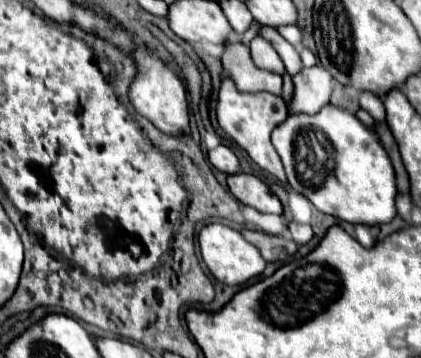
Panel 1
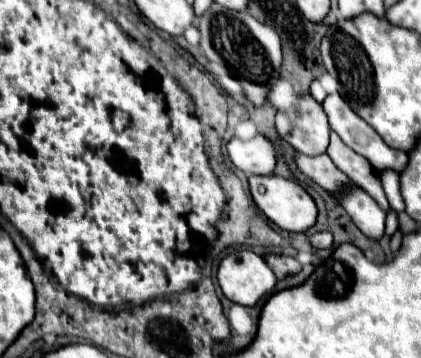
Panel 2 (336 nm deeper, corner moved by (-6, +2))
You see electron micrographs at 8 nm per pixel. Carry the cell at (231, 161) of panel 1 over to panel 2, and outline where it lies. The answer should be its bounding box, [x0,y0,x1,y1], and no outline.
[228,133,278,175]

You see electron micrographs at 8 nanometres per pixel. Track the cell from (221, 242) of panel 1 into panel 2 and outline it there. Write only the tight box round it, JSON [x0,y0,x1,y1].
[218,251,276,307]

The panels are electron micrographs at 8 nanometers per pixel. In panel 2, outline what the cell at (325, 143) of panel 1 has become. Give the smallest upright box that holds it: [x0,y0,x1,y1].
[336,187,386,241]

